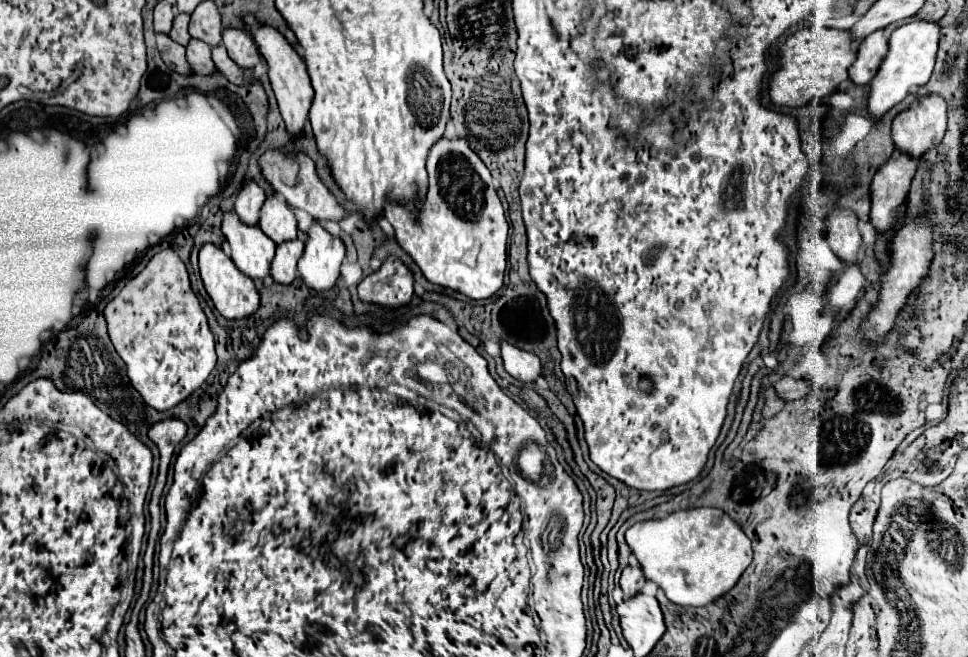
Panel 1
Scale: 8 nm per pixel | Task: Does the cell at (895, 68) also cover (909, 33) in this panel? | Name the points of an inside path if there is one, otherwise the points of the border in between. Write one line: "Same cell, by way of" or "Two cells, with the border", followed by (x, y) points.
Same cell, by way of (897, 49)

